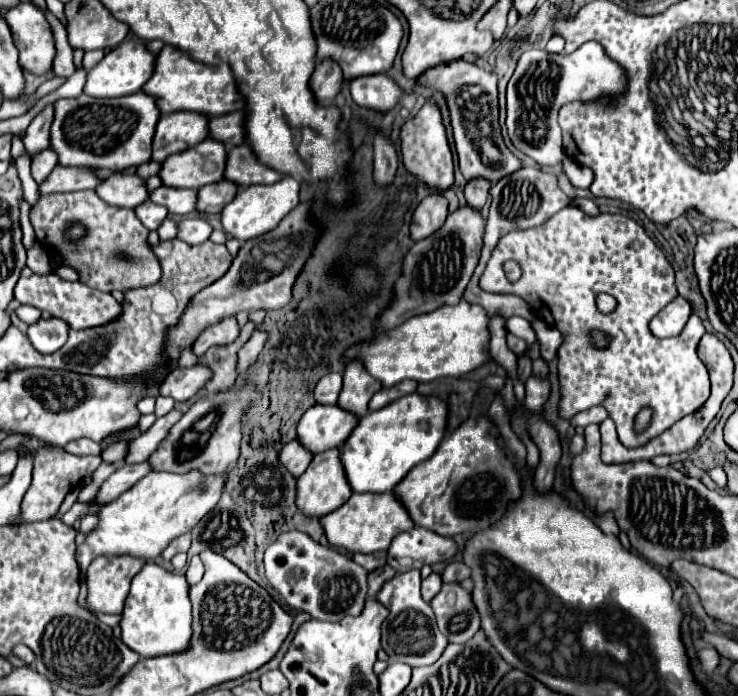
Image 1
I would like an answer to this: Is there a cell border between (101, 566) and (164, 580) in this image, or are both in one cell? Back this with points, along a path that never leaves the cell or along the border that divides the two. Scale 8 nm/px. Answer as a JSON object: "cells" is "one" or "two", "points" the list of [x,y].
{"cells":"two","points":[[121,616],[122,611],[125,607],[126,599],[128,598],[130,592],[132,579],[144,568],[144,565],[146,565],[147,562]]}

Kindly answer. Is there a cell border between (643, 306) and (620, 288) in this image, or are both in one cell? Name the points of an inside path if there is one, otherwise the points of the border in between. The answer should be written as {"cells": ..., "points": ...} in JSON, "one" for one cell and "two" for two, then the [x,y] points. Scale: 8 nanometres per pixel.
{"cells":"one","points":[[631,290]]}

